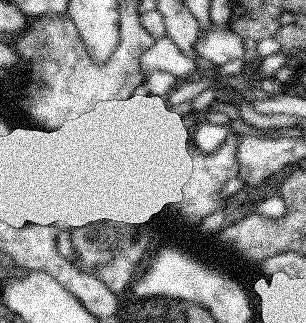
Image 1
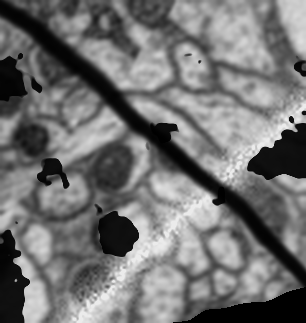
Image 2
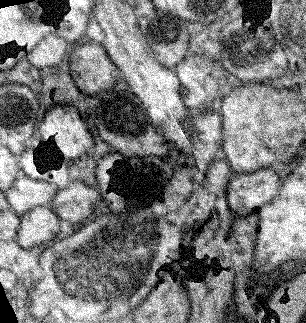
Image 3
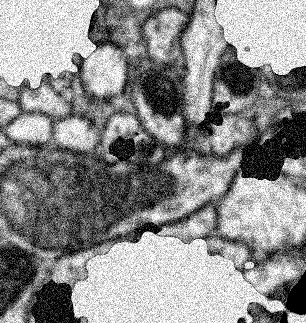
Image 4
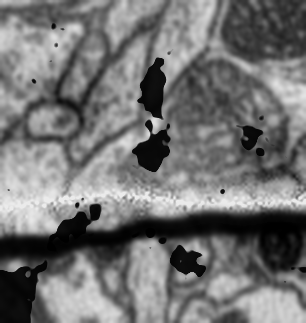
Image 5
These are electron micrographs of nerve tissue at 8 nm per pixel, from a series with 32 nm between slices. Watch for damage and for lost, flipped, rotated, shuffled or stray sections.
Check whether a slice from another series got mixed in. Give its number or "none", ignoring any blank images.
1

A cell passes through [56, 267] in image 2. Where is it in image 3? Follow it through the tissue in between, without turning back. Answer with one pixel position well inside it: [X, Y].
[24, 72]

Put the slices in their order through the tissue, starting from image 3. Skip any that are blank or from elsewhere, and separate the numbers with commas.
3, 2, 5, 4

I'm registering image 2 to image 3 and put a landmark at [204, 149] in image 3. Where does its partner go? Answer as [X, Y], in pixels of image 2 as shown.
[152, 111]

